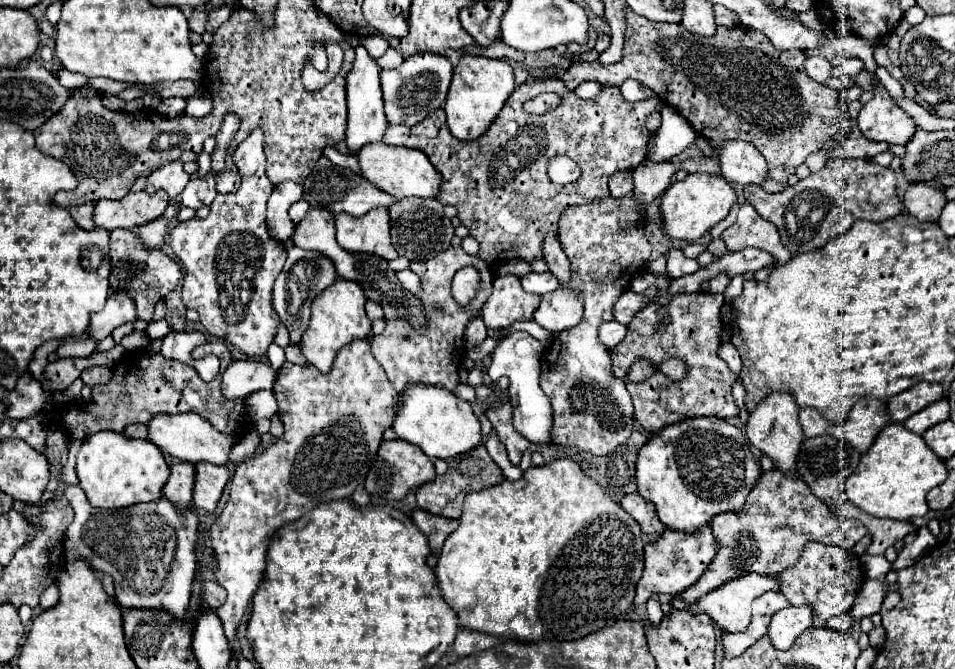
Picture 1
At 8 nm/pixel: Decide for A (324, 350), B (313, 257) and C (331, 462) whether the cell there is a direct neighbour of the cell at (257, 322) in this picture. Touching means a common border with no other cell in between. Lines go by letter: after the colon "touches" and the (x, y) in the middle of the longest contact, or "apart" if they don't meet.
A: apart
B: touches (273, 286)
C: apart

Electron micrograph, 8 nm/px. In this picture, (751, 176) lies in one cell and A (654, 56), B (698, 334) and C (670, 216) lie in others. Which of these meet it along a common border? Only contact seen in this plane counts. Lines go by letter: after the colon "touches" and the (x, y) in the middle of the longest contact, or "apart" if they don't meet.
A: touches (760, 154)
B: apart
C: touches (725, 178)

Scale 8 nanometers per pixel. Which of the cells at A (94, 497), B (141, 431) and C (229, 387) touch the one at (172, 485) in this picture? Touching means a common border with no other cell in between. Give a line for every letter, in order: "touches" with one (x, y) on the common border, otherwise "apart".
A: touches (166, 481)
B: apart
C: apart

